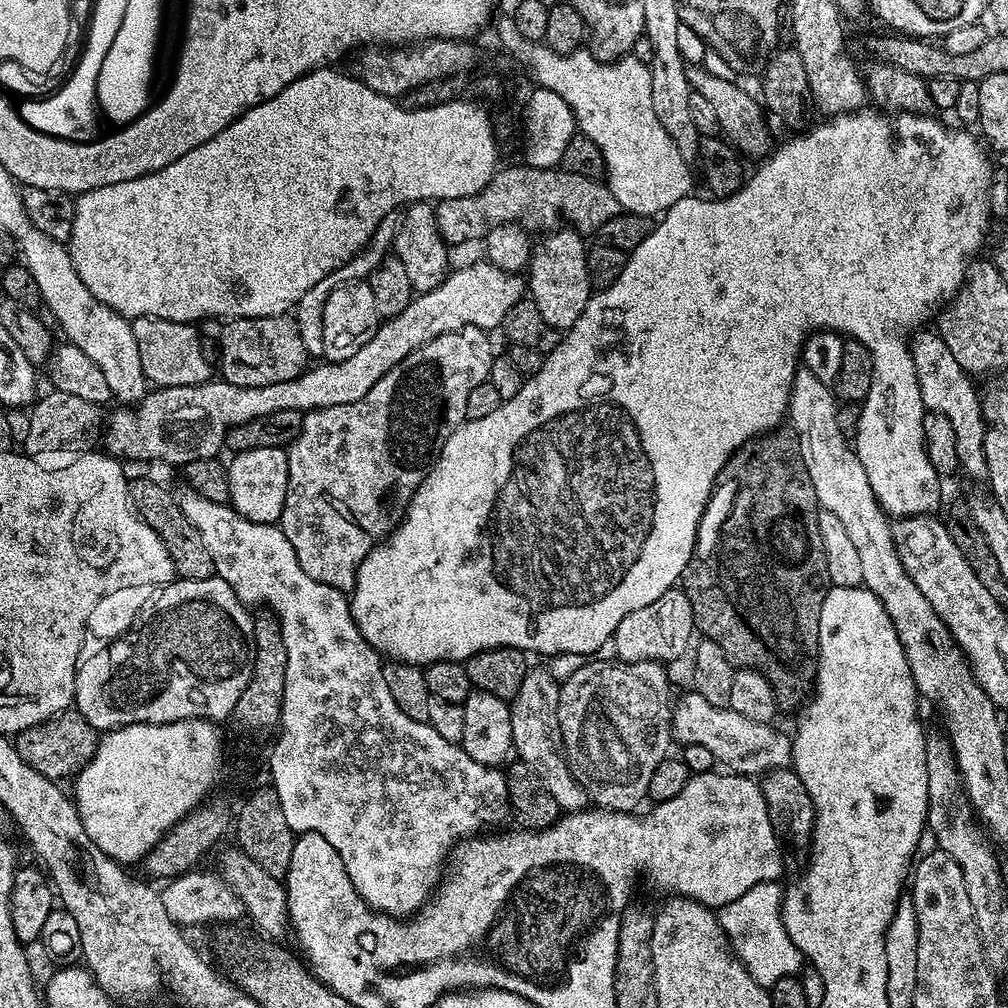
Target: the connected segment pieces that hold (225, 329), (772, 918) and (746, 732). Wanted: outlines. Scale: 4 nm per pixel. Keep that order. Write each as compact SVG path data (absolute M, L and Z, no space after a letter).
M291 315L282 316L237 316L235 318L209 318L203 321L202 332L216 343L220 351L219 379L230 382L234 386L274 386L274 382L290 382L298 378L309 367L310 357L306 346L302 346L302 336L298 334L298 326Z
M775 880L750 886L742 898L734 898L734 902L718 910L720 925L728 935L733 952L744 963L750 978L766 989L771 989L772 984L782 978L797 975L802 968L798 946L790 942L790 934L786 934L786 926L782 922L780 903L784 901L785 889L780 886Z
M688 690L684 697L675 701L672 710L672 735L681 745L701 744L714 754L717 765L723 766L729 773L749 778L763 777L765 772L774 772L786 768L792 762L792 736L789 733L779 732L772 724L754 722L750 718L742 718L733 708L719 708L710 706L702 694Z

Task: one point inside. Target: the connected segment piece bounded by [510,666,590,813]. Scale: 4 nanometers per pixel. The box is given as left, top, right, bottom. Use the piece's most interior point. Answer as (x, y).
(536, 735)

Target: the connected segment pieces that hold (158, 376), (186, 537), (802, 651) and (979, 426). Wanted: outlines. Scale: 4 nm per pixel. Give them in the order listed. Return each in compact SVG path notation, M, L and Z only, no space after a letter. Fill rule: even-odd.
M138 316L131 321L131 325L134 342L138 342L138 358L142 358L142 370L149 385L156 388L194 386L213 379L213 365L212 368L208 365L204 348L200 345L201 333L197 329L196 333L192 324L179 324L153 316Z
M153 478L133 480L130 484L130 499L140 517L144 519L162 538L166 550L176 567L176 574L182 580L205 580L216 575L214 558L210 558L210 550L206 548L206 542L202 540L202 534L182 514L180 505L175 495L171 496L158 481Z
M773 430L743 444L737 452L732 454L726 466L721 470L716 487L712 489L712 497L708 499L704 513L700 516L700 525L696 531L696 549L692 551L692 560L684 571L682 587L686 598L690 598L690 606L696 623L695 631L705 640L718 642L718 646L722 646L722 650L731 658L737 669L759 670L770 682L776 695L777 705L781 709L796 707L799 709L809 699L816 683L816 667L820 661L820 615L822 614L822 602L830 587L828 574L824 570L825 566L826 554L824 547L820 544L820 525L814 482L810 482L810 474L802 462L800 443L796 441L795 435L788 430Z
M920 330L911 337L910 347L914 358L914 370L918 378L918 390L922 394L925 409L942 414L954 429L955 449L958 450L959 471L969 472L980 482L987 481L986 450L984 449L984 434L986 417L981 393L976 393L973 377L958 366L954 354L946 347L946 342L935 332Z

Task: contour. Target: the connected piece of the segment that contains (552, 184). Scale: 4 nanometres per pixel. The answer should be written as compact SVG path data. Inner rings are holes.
M523 163L501 167L488 185L473 196L441 200L435 205L438 234L449 246L467 240L483 241L490 230L503 224L525 222L533 216L542 223L559 225L565 216L567 223L581 234L599 233L600 228L614 215L612 192L603 179L582 178L582 174L567 172L562 166L532 168Z

